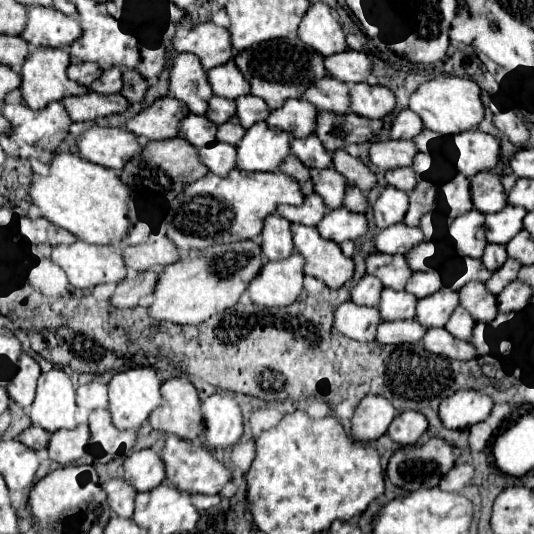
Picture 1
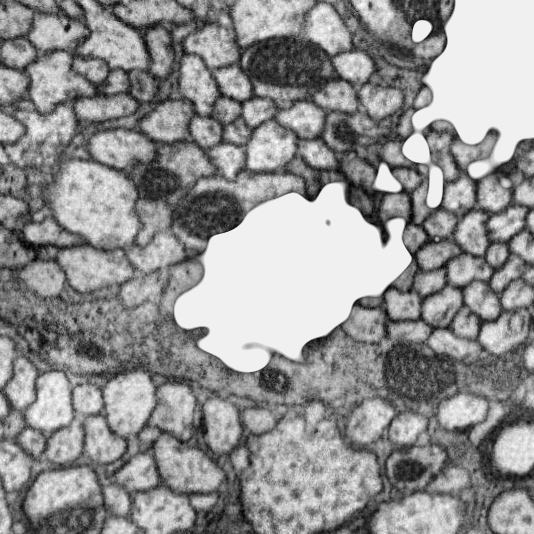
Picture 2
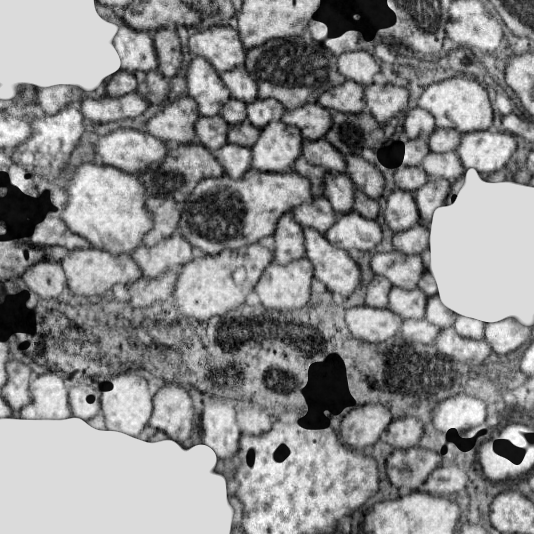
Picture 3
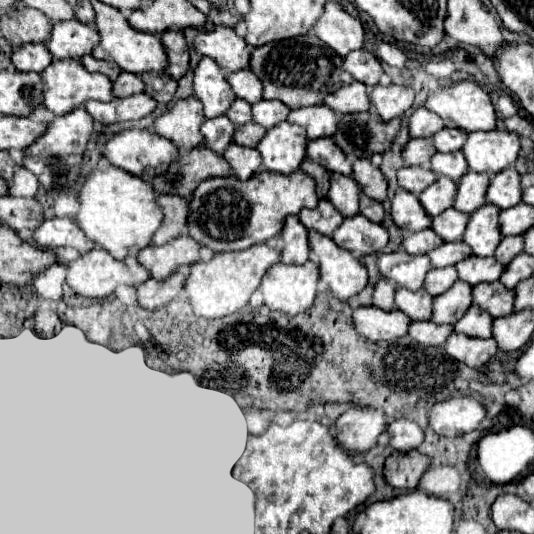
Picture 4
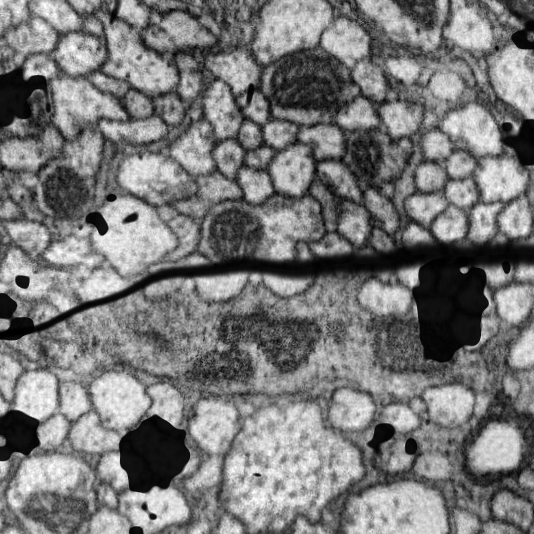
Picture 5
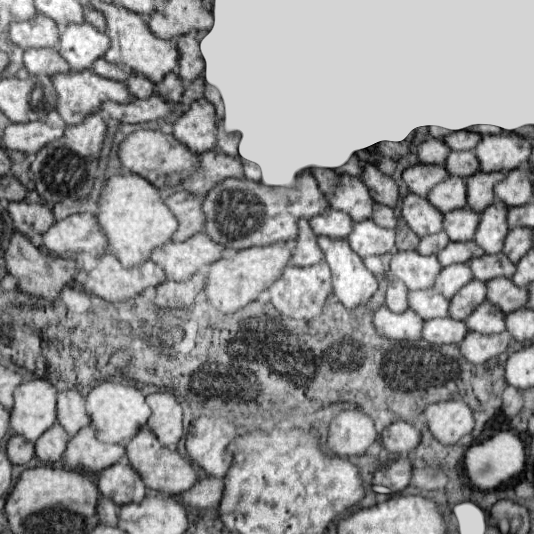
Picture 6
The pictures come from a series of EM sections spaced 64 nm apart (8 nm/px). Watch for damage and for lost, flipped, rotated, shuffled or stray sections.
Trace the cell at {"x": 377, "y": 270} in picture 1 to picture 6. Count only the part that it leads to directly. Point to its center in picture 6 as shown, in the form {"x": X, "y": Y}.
{"x": 415, "y": 271}

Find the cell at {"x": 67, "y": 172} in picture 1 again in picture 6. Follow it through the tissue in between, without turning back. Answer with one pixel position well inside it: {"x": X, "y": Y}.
{"x": 132, "y": 213}

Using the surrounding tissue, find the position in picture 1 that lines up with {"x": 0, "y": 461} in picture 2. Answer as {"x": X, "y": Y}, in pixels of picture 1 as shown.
{"x": 0, "y": 461}

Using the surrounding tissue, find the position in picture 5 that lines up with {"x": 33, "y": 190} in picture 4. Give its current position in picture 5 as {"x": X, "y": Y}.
{"x": 38, "y": 213}

